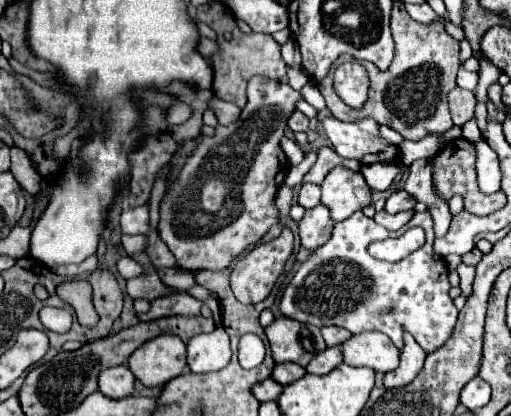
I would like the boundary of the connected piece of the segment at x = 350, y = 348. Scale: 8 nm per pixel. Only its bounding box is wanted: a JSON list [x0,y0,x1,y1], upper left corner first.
[342,332,398,372]

